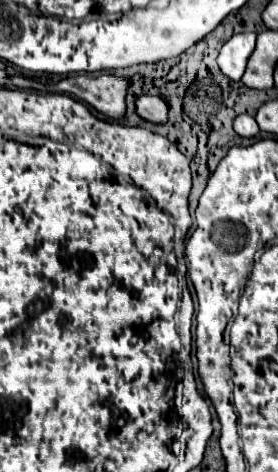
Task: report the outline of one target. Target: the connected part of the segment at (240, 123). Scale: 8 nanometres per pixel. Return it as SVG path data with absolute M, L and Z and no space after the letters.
M249 114L237 116L235 122L233 122L233 128L235 128L235 132L237 132L239 136L243 136L243 138L253 138L253 136L259 134L259 126L257 126L255 118L249 116Z

